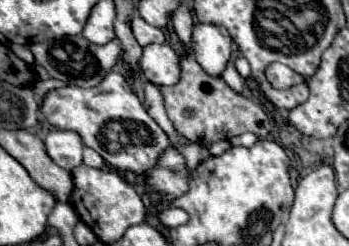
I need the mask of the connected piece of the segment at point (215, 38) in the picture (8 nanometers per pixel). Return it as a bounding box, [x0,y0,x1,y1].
[192,24,232,78]

